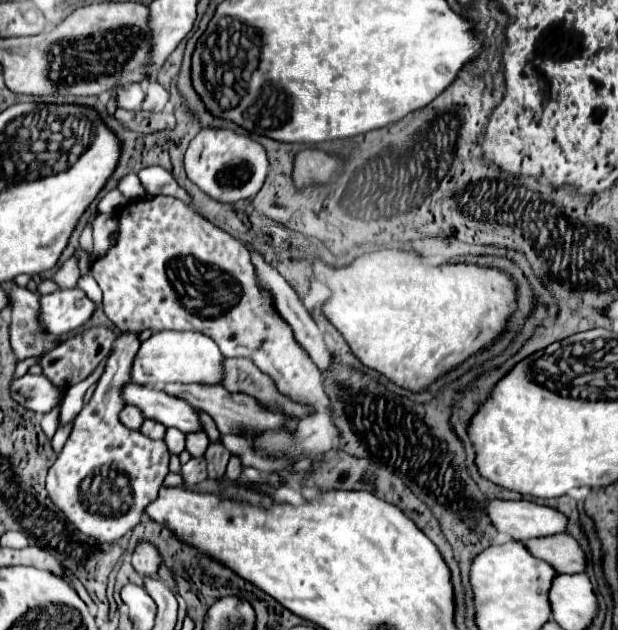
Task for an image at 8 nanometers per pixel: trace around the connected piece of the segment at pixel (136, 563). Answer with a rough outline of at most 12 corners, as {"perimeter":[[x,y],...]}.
{"perimeter":[[139,543],[133,569],[143,577],[159,577],[161,557],[149,543]]}

